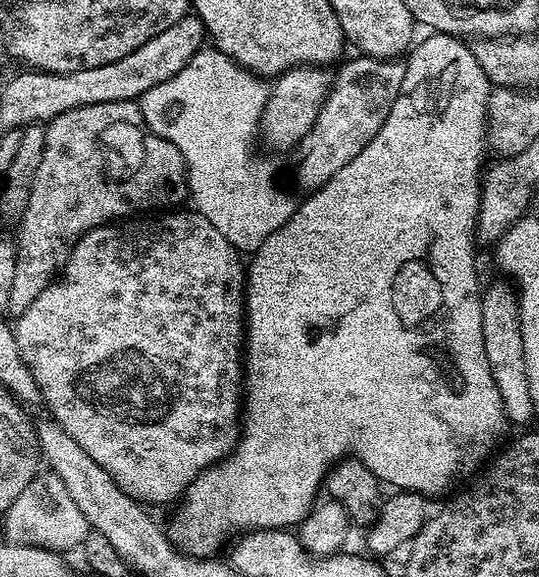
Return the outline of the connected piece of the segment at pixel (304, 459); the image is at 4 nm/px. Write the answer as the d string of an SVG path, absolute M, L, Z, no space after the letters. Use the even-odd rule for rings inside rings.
M436 32L434 34L427 34L427 37L425 37L423 41L421 40L422 39L410 49L409 55L406 57L405 63L407 69L405 70L405 82L401 82L401 94L397 94L397 102L393 102L393 110L389 110L389 118L385 118L381 130L377 130L377 134L373 134L369 146L365 146L365 150L361 150L361 154L357 154L357 158L353 158L353 162L348 162L345 166L341 166L341 170L337 170L337 174L333 174L333 178L329 178L329 182L325 182L321 187L314 189L314 191L308 195L311 197L309 197L304 204L302 201L302 203L296 207L295 212L289 218L289 222L285 222L285 226L281 226L273 234L269 234L269 238L265 238L265 242L261 242L261 246L256 248L253 255L250 257L250 260L252 259L251 264L249 260L249 263L246 265L245 391L243 393L243 402L241 405L241 435L239 443L236 444L232 452L230 452L225 459L213 465L213 467L206 468L206 470L188 486L186 492L184 492L181 497L181 503L178 505L180 508L176 510L175 517L171 520L169 535L171 537L171 543L187 556L215 558L220 555L218 552L221 544L225 543L227 539L230 541L232 538L238 537L240 534L246 534L261 528L291 530L296 526L299 526L303 523L303 520L310 515L312 509L315 508L317 504L315 495L317 495L318 492L321 492L321 489L324 487L327 473L331 471L334 465L338 464L339 461L344 458L352 456L354 459L362 462L365 466L369 466L371 473L373 473L373 475L384 485L392 484L392 489L418 492L423 497L432 498L432 496L439 496L442 492L449 491L458 480L465 479L475 467L478 469L480 465L482 465L484 461L496 451L495 443L498 442L499 435L503 432L505 417L500 391L497 390L497 386L494 385L492 371L489 370L488 359L485 356L481 314L483 292L481 291L481 287L479 288L479 272L475 269L475 244L477 245L475 223L479 217L481 173L485 168L485 163L483 164L483 152L485 153L485 141L487 138L487 103L491 100L491 90L493 85L491 81L485 78L485 70L481 70L481 66L477 66L477 58L473 58L470 47L468 47L460 37L446 36L443 32Z

